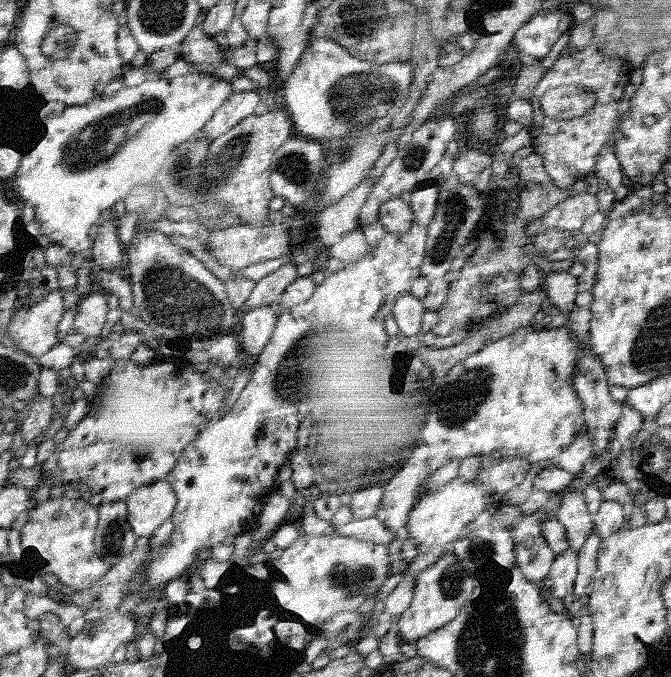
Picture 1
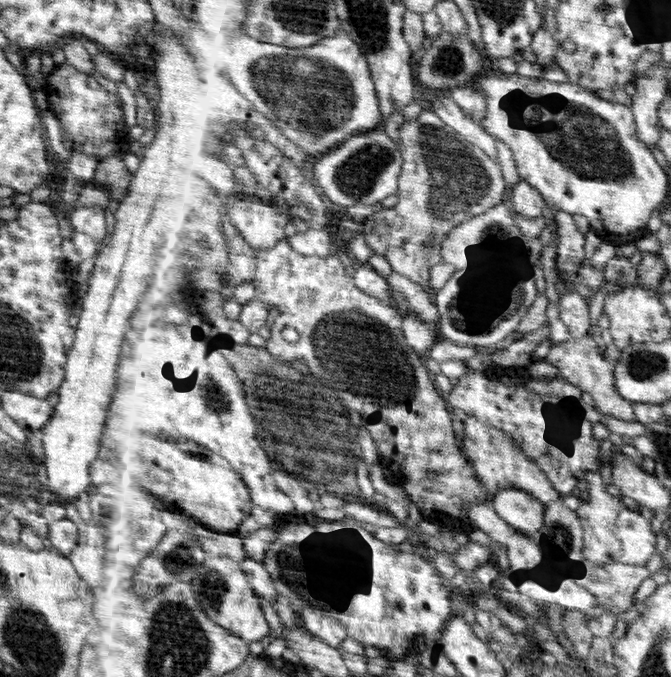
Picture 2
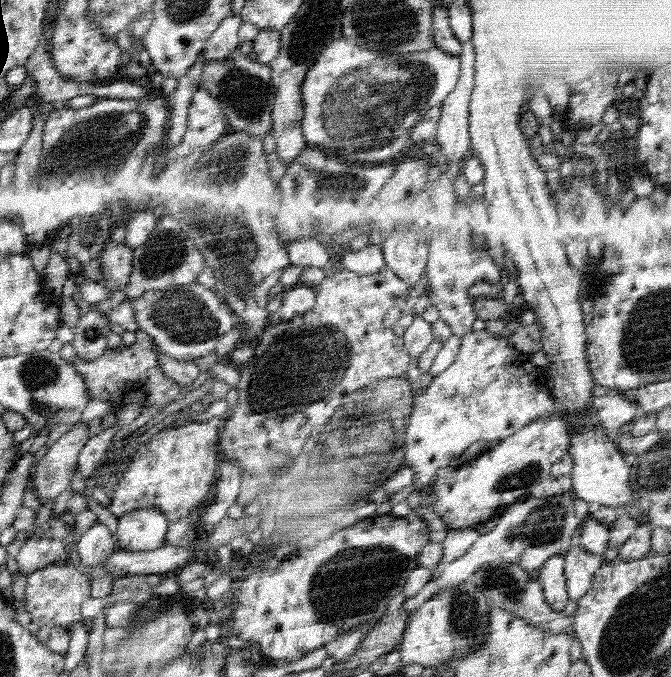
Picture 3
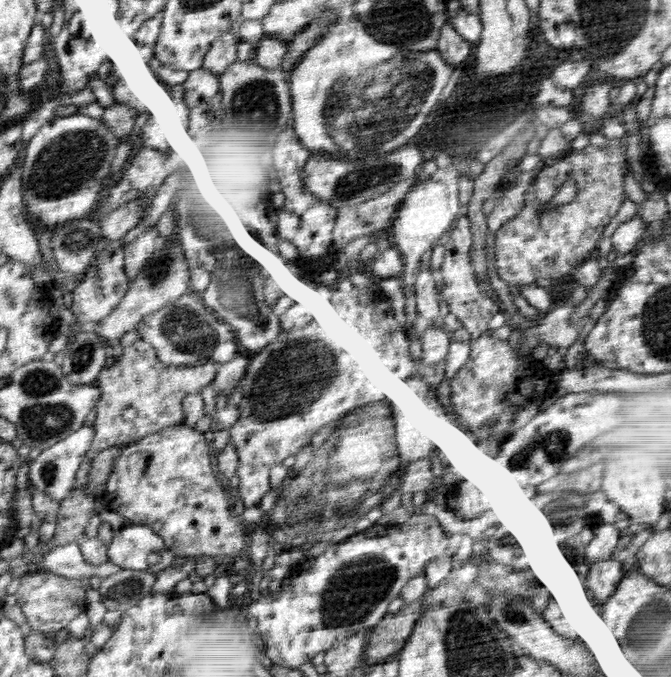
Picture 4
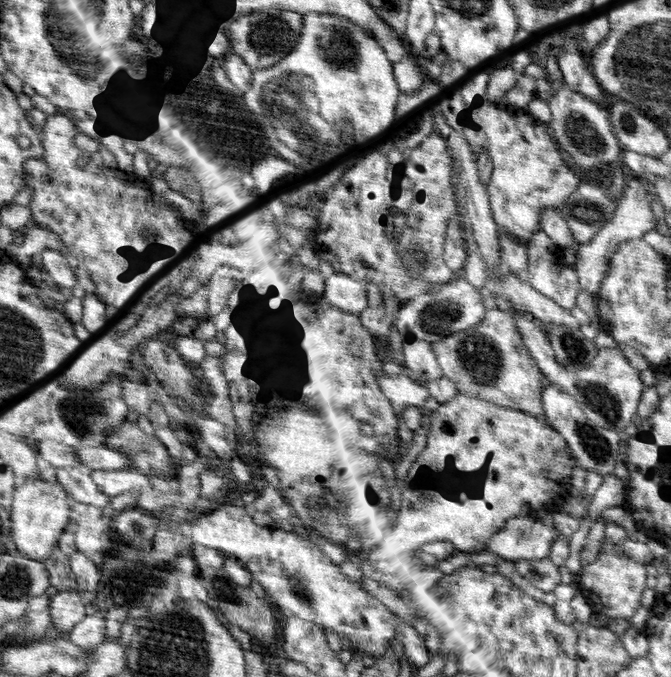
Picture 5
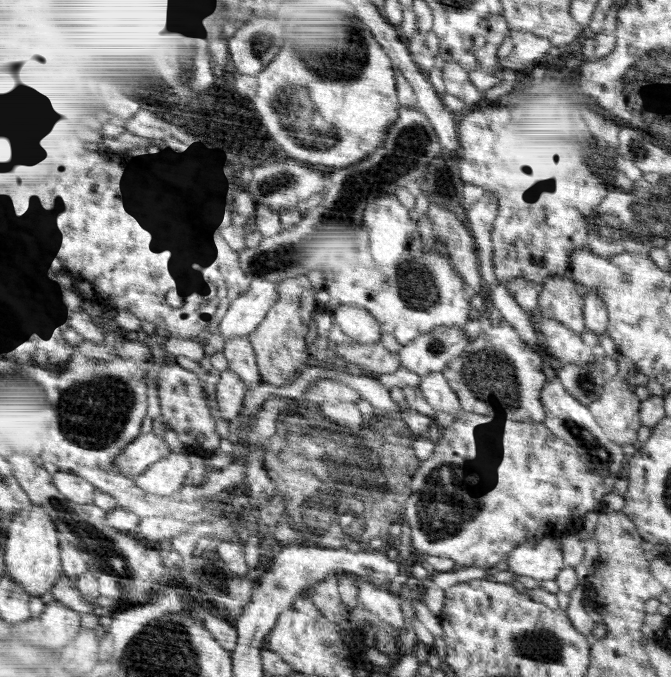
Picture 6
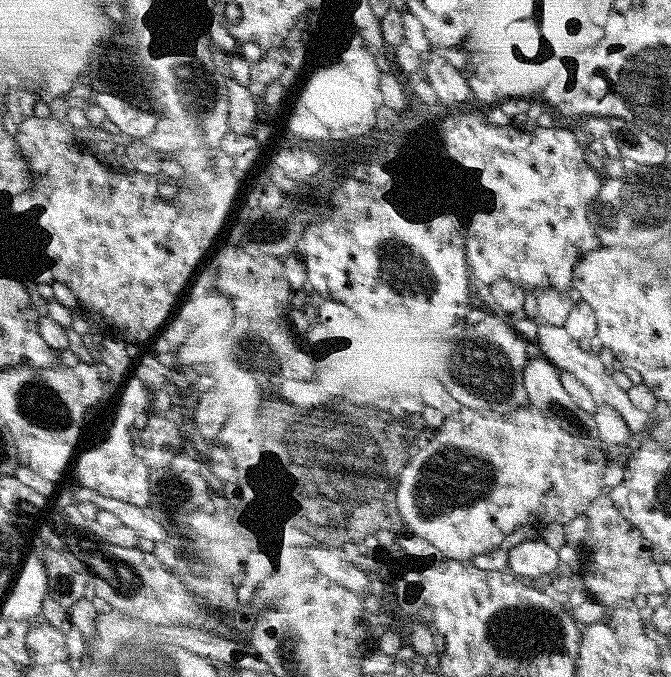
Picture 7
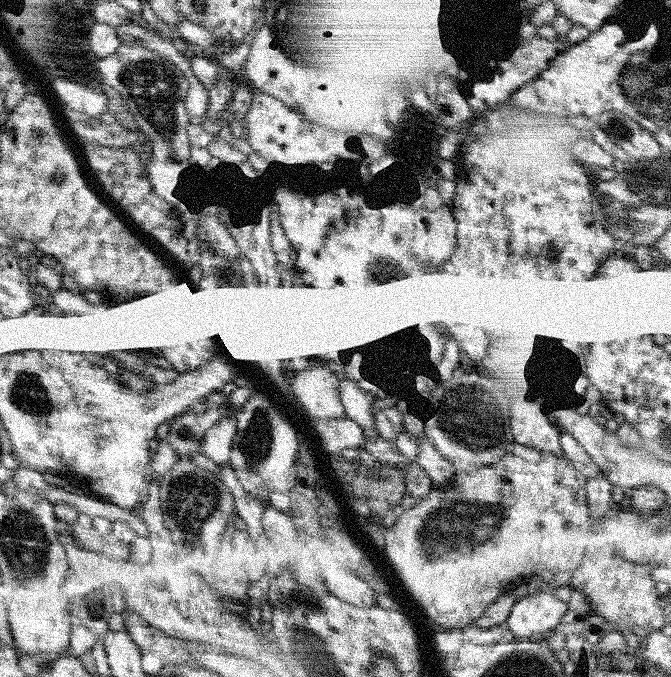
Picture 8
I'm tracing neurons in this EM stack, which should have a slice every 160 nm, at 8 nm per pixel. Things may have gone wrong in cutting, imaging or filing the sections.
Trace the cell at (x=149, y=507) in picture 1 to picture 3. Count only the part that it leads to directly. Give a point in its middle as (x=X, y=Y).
(x=145, y=530)

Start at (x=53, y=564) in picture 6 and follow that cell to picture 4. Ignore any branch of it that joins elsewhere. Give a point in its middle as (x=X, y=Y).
(x=630, y=478)

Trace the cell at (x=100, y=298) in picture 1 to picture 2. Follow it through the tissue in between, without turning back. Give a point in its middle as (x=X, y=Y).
(x=574, y=311)

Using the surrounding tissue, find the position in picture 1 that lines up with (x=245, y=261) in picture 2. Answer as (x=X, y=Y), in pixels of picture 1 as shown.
(x=426, y=269)

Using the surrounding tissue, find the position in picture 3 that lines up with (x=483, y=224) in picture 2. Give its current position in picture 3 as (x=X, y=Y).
(x=182, y=232)

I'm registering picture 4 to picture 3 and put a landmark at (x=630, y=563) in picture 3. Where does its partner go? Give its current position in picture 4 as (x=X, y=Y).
(x=648, y=554)

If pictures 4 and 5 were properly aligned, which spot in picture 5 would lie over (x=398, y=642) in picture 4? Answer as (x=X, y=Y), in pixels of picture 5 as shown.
(x=260, y=635)

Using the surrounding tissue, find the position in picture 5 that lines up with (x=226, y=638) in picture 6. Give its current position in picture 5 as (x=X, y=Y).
(x=228, y=642)

